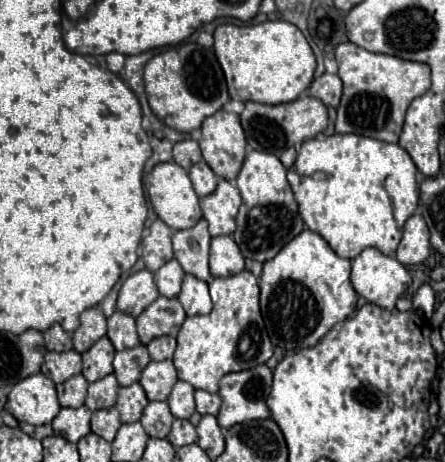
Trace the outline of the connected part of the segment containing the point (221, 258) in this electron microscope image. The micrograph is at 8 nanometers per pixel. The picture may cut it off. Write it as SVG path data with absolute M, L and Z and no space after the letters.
M216 236L210 244L210 274L232 276L244 270L244 256L232 236Z

